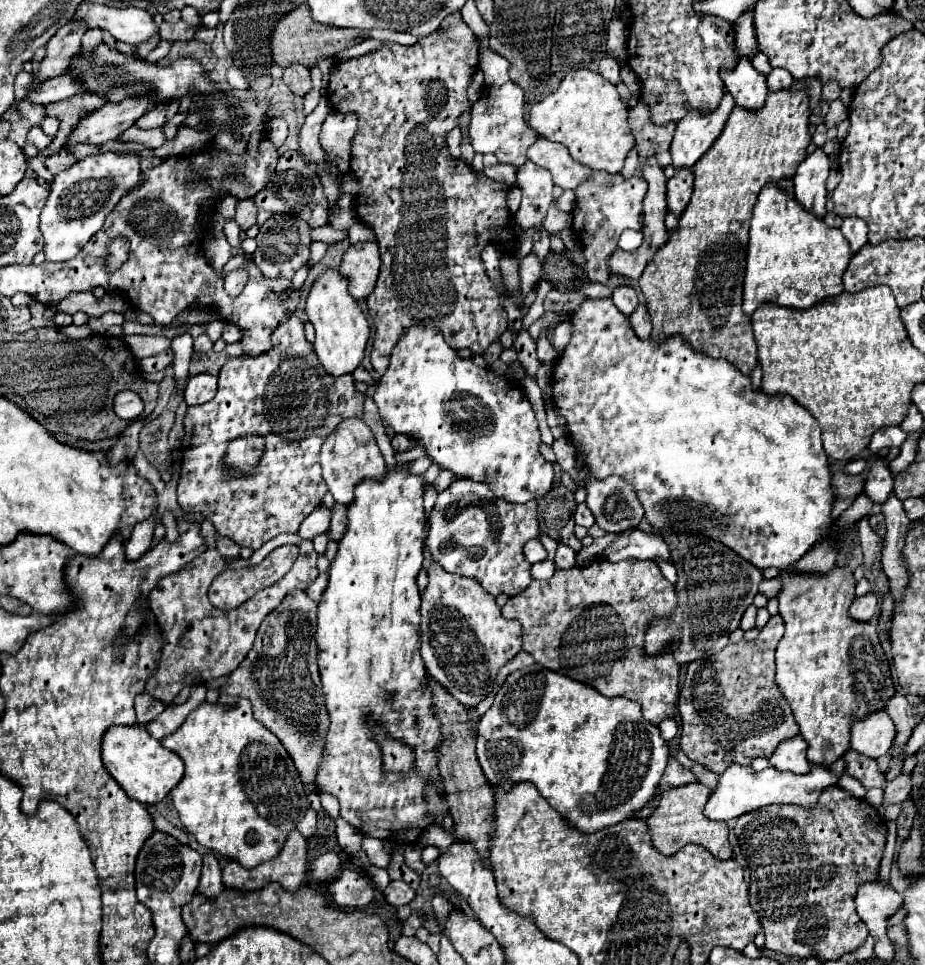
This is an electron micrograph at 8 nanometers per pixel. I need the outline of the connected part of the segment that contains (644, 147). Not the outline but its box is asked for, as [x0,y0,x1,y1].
[629,102,675,168]

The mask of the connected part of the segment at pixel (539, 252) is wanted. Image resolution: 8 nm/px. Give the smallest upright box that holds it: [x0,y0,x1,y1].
[532,231,550,263]

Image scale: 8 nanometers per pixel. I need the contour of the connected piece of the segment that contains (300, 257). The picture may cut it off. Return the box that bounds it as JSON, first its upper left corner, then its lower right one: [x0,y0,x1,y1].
[253,212,311,280]

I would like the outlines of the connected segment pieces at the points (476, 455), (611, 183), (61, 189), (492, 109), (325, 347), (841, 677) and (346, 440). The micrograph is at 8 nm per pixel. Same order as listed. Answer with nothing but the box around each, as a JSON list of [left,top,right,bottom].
[[373,326,553,504],[573,171,647,284],[39,152,141,262],[469,50,537,168],[305,270,369,378],[775,566,895,766],[321,418,387,506]]

